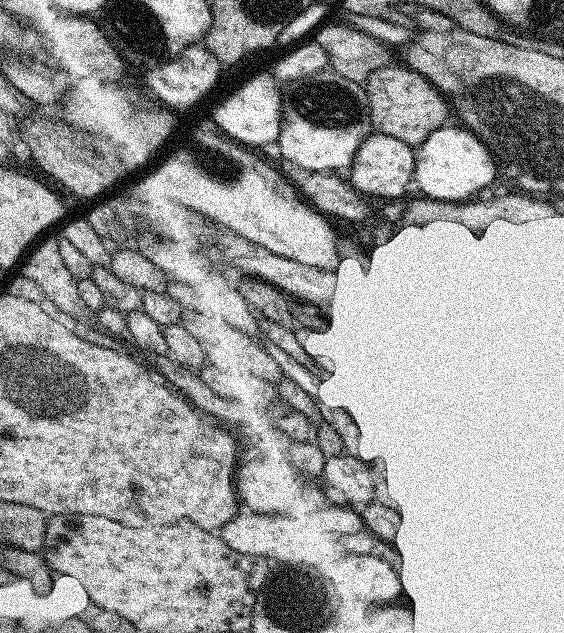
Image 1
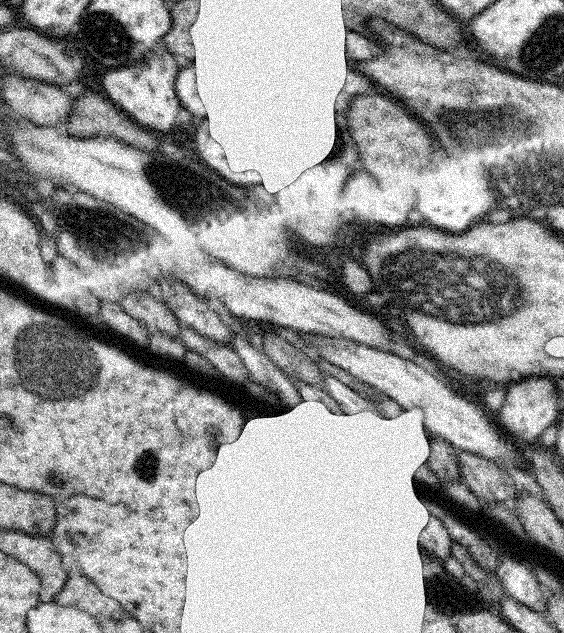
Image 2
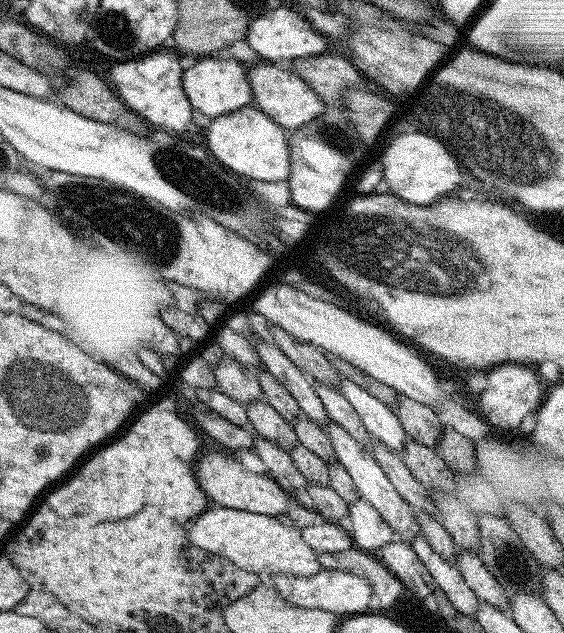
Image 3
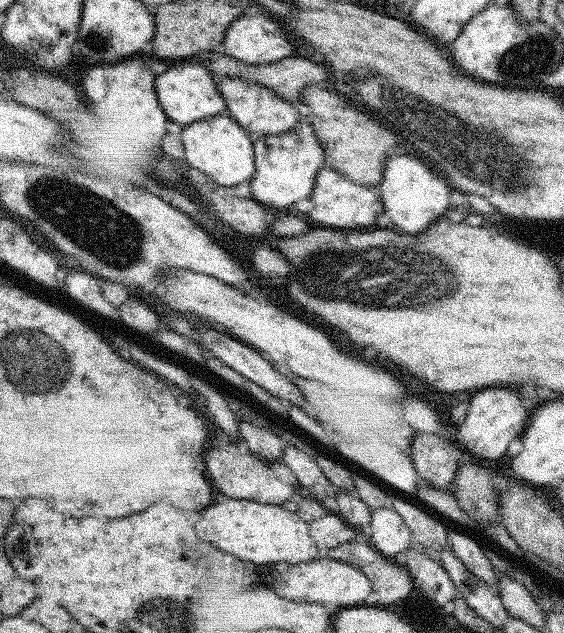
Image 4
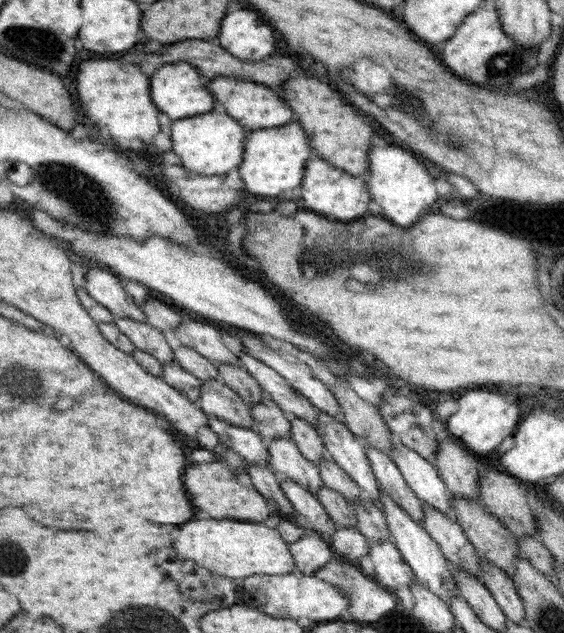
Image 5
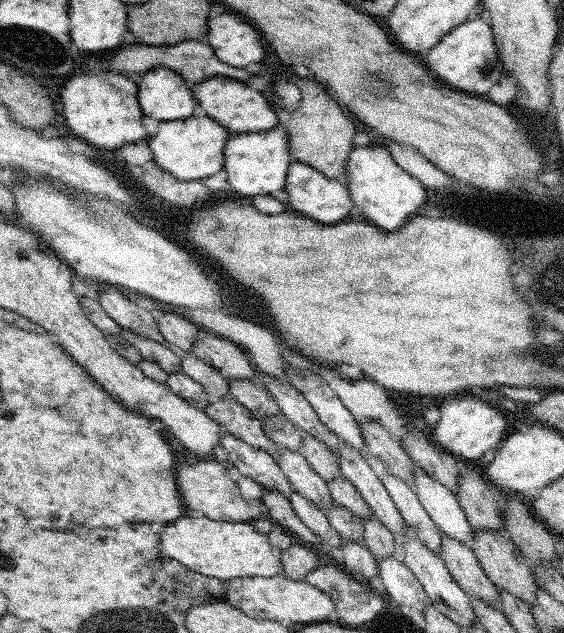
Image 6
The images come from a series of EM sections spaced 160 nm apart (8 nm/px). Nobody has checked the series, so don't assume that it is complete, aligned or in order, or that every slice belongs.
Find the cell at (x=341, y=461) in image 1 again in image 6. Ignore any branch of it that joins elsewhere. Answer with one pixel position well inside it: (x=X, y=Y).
(x=403, y=588)

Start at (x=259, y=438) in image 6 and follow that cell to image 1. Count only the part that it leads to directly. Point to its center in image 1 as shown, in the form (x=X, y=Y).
(x=190, y=354)

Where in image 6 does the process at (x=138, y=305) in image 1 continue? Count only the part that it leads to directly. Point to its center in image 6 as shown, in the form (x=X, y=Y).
(x=159, y=353)

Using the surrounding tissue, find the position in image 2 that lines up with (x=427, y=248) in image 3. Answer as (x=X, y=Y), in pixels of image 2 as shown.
(x=440, y=274)

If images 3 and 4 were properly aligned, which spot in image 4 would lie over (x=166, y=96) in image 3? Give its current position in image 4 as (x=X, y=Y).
(x=153, y=101)

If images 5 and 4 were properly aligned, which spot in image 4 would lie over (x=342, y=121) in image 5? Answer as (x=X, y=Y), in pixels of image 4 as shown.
(x=337, y=131)

